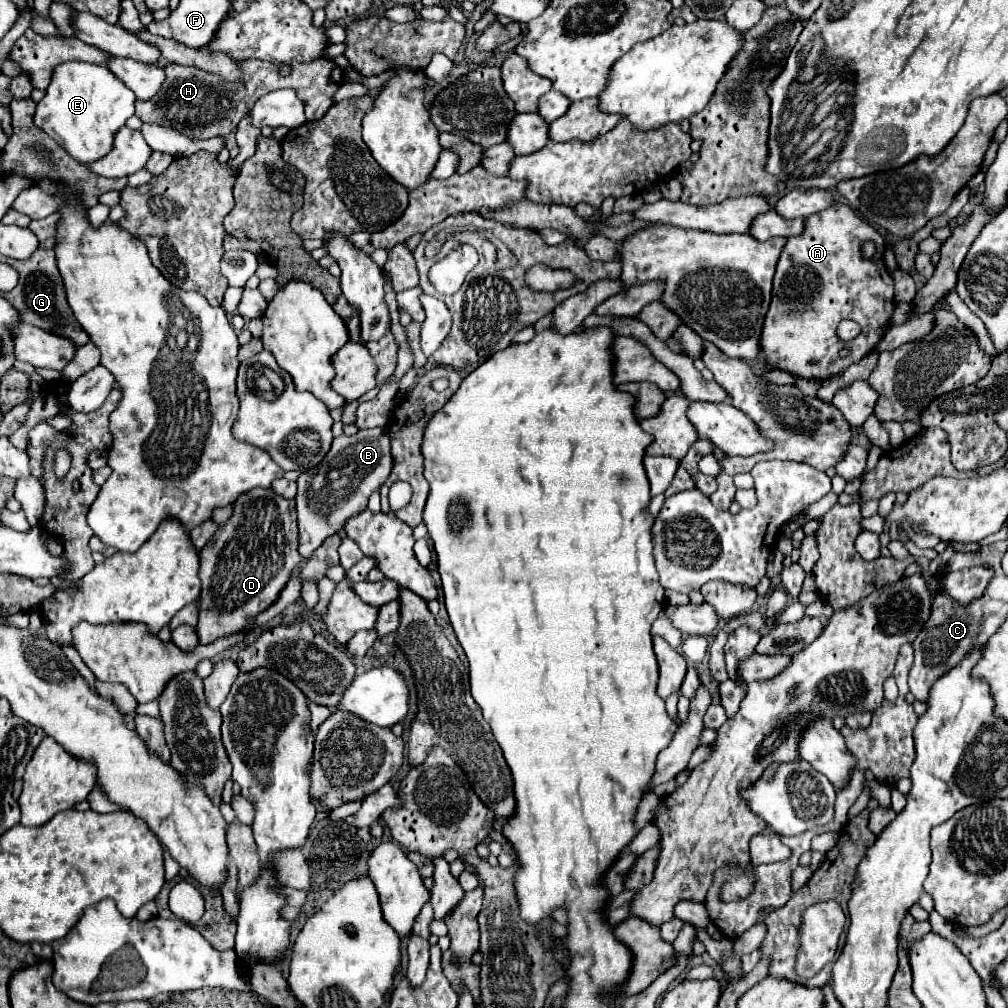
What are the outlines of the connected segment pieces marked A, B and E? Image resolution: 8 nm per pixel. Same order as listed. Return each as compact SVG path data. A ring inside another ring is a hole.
M840 201L830 205L826 211L810 215L806 219L806 227L802 235L788 237L782 255L778 259L772 303L770 303L770 311L766 313L762 339L760 339L764 353L762 359L766 359L766 363L770 363L774 369L788 371L796 377L826 381L834 375L840 375L848 365L858 363L862 357L866 357L868 351L882 339L894 311L894 285L892 285L892 275L882 261L884 249L886 243L882 235L874 227L864 223L860 217L856 217L854 211ZM864 241L872 241L876 245L876 253L872 259L866 259L862 255ZM842 319L858 321L862 327L862 333L848 343L836 337L836 327ZM842 349L848 349L846 357L840 357Z
M362 429L352 437L336 437L324 461L296 479L296 511L300 529L298 551L304 559L310 559L326 537L344 529L346 519L362 513L368 507L368 497L378 491L382 483L386 483L392 463L390 435L386 435L384 429Z
M66 61L52 73L46 95L36 105L34 123L86 165L112 149L114 133L134 115L134 101L134 93L104 65Z

